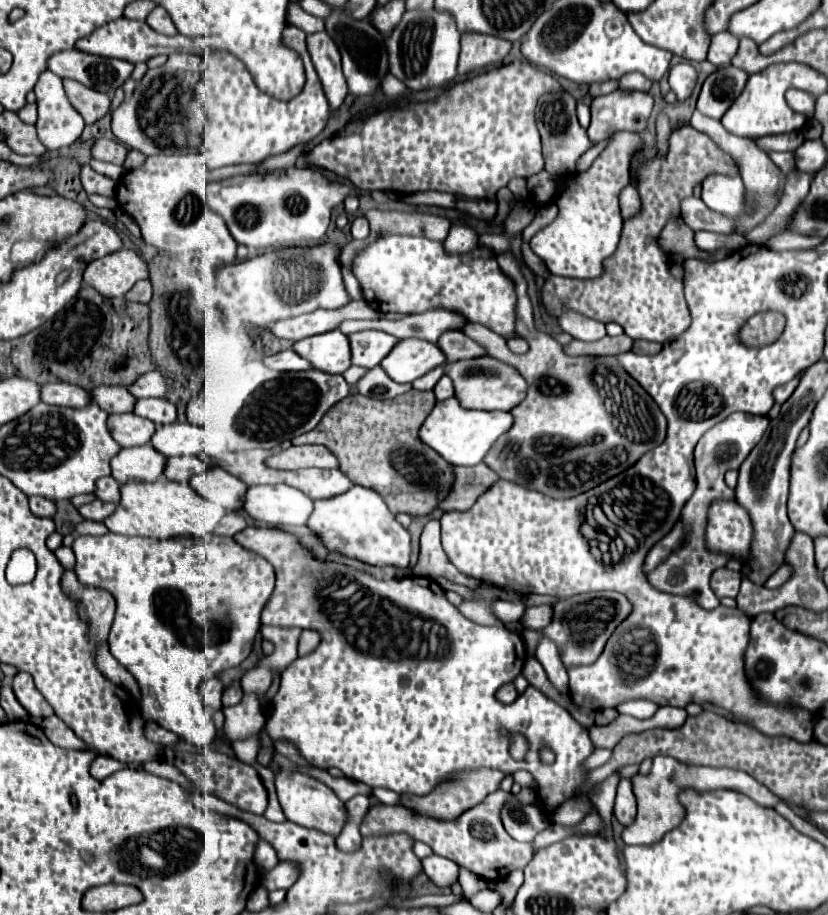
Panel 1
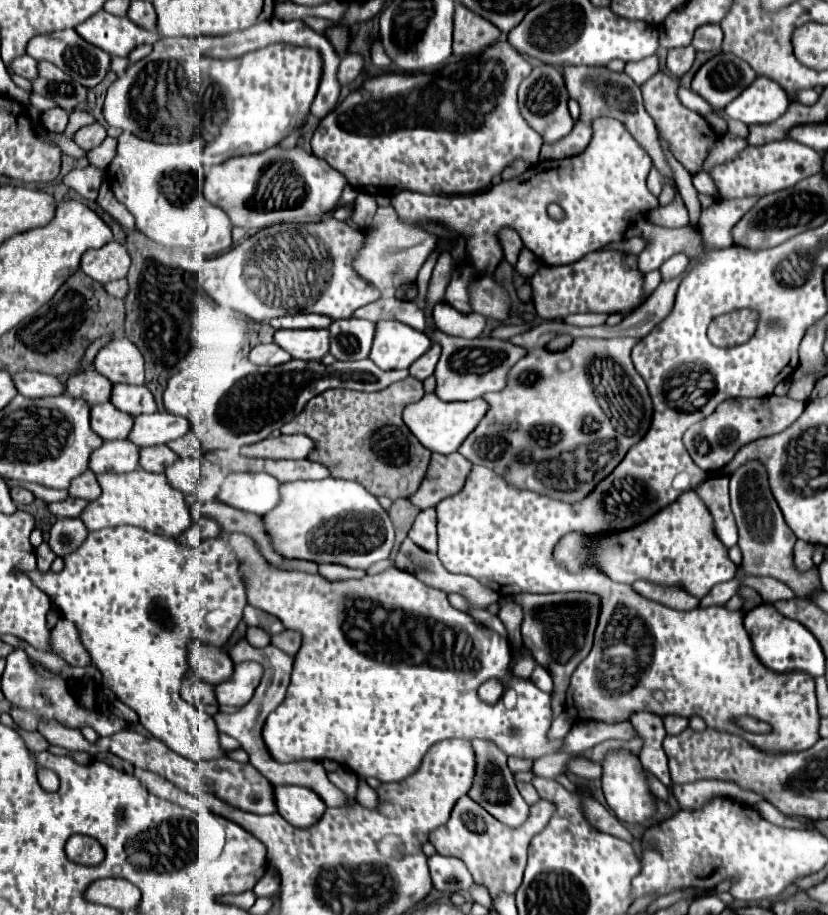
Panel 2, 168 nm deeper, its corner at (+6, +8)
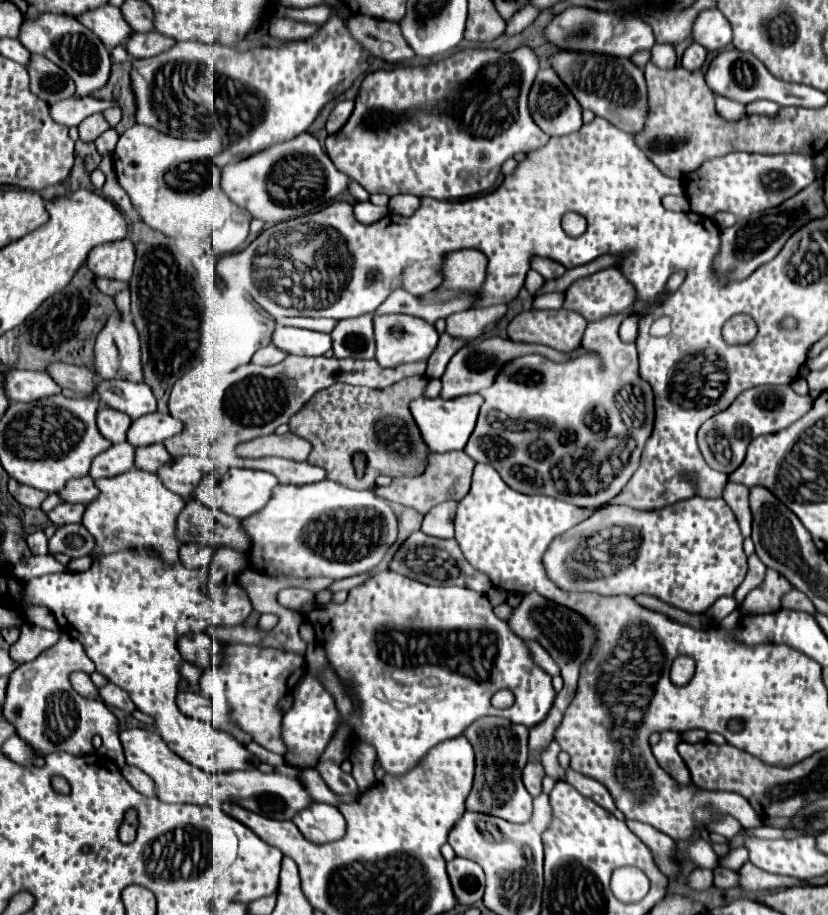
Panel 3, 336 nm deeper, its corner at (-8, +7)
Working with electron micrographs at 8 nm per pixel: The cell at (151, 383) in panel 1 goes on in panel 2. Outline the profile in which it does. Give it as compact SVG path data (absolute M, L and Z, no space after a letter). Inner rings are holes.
M114 338L94 358L94 368L110 382L144 384L144 358L128 338Z

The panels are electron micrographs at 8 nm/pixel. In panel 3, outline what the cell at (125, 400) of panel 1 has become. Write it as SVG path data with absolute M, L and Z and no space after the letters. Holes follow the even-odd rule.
M50 363L46 367L46 373L62 387L62 389L72 389L82 395L96 395L96 373L88 367L78 367L78 365L68 365L68 363Z

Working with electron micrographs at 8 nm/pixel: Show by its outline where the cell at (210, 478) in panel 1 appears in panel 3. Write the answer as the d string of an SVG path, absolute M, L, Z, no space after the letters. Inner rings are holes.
M184 455L184 457L174 457L168 463L164 463L164 467L160 467L156 475L164 483L164 487L184 497L184 495L194 495L194 489L198 487L200 479L208 475L210 471L212 471L210 459Z

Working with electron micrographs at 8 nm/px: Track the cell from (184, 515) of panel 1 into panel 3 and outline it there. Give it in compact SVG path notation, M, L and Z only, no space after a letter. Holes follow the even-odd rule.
M130 469L122 475L98 479L98 497L86 505L82 525L94 537L92 557L110 555L124 551L128 547L160 547L164 565L170 567L178 561L176 539L172 539L172 527L176 525L176 515L184 509L184 499L160 483L156 473Z

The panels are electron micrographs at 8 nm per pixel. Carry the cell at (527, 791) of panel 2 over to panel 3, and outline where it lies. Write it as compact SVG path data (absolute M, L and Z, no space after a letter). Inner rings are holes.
M528 761L528 765L522 771L522 783L526 785L526 789L528 789L528 793L532 797L540 795L540 791L542 791L542 779L544 779L542 763L540 761Z

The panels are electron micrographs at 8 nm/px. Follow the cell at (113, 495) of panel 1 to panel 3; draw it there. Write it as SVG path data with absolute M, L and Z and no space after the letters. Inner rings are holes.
M88 475L68 481L64 485L64 489L58 491L62 501L66 501L66 503L82 503L82 505L88 505L92 499L96 499L96 493L98 493L96 485Z

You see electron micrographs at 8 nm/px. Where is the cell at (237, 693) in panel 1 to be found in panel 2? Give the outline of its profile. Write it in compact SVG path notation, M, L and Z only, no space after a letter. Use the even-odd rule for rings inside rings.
M202 642L190 644L190 666L198 678L214 686L226 682L234 672L234 662L224 650L202 646Z

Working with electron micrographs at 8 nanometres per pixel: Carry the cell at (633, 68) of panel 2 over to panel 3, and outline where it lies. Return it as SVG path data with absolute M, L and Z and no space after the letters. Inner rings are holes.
M662 43L662 45L654 45L652 47L652 63L656 63L656 67L674 67L676 65L676 51L674 45L670 43Z

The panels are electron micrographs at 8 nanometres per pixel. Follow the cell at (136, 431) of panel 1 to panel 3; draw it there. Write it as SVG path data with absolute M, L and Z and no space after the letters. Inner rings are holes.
M102 405L98 407L98 413L96 413L96 425L98 425L98 431L112 443L122 443L126 441L126 431L130 427L130 419L128 415L120 413L120 411L112 411L110 407Z

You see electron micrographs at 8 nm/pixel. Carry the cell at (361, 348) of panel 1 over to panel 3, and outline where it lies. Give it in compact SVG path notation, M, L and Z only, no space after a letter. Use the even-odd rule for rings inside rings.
M360 315L354 319L342 319L330 333L334 357L374 359L374 331L372 315Z

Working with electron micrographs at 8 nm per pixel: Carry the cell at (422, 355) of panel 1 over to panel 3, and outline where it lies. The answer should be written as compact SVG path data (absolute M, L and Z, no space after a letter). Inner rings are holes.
M374 315L374 339L376 339L376 361L382 367L398 367L402 363L412 363L420 359L428 359L436 349L438 333L434 325L426 323L420 317L412 315Z

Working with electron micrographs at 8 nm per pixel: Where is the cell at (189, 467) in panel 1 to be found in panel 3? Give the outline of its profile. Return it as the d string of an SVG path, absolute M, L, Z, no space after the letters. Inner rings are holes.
M160 443L148 445L148 447L138 447L134 457L136 457L136 467L142 471L150 471L150 473L156 473L170 459L168 451L164 451L164 447Z

